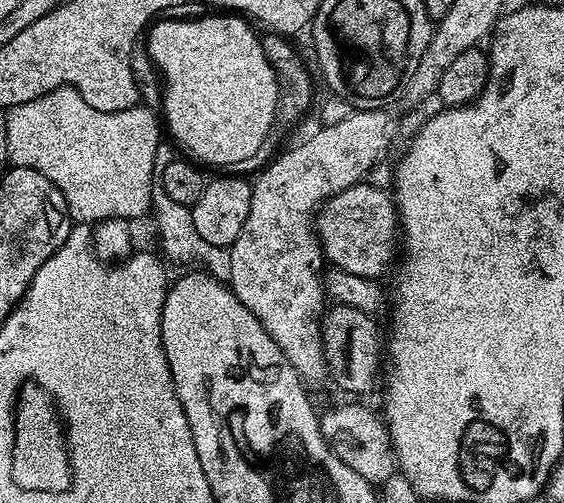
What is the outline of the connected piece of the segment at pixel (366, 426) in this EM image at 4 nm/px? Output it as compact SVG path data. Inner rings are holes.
M350 402L354 403L340 405L333 413L321 414L321 433L326 439L331 440L331 447L350 469L359 473L360 477L364 477L371 485L381 485L395 474L397 468L390 431L379 412L376 414L370 408L358 404L361 402Z

